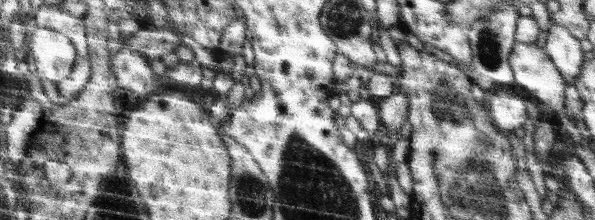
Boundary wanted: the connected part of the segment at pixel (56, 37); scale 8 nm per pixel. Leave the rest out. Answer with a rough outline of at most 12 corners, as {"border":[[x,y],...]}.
{"border":[[33,27],[31,68],[40,78],[63,81],[77,63],[72,41]]}

